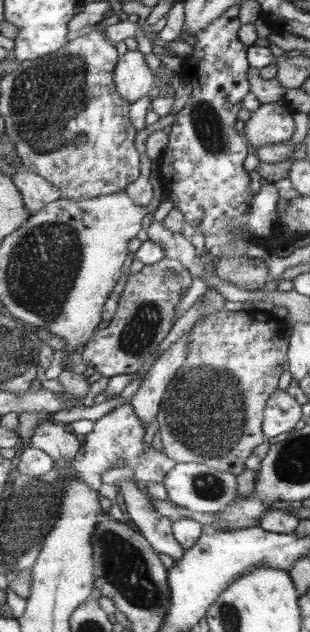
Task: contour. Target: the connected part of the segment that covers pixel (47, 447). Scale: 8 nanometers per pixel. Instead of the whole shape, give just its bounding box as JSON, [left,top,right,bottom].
[29,422,81,462]

